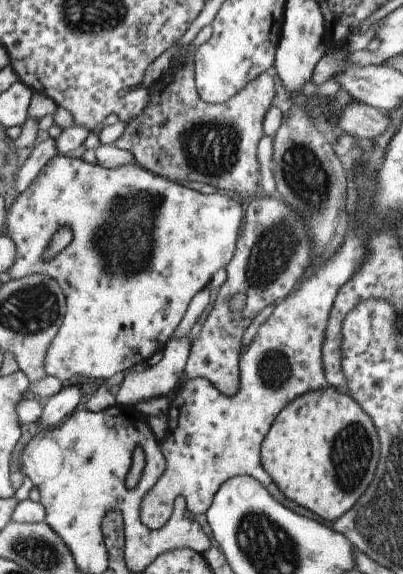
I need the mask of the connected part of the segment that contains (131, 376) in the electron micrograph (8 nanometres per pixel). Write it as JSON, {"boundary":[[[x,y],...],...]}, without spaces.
{"boundary":[[[188,336],[179,339],[168,339],[162,349],[161,360],[152,366],[145,367],[142,372],[127,370],[124,378],[119,384],[118,392],[114,396],[117,406],[131,407],[140,402],[169,395],[177,386],[182,377],[183,367],[186,363],[186,358],[189,352],[189,343],[191,342]]]}

